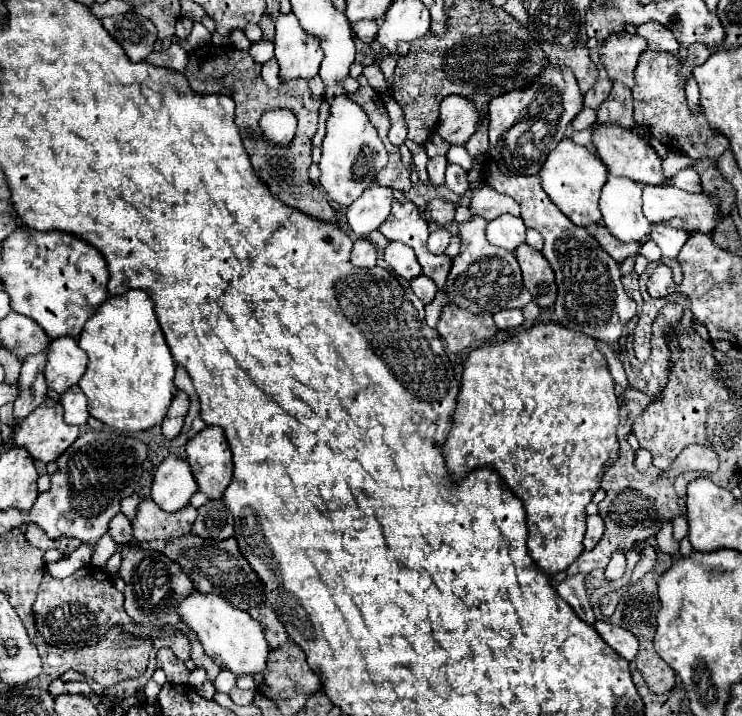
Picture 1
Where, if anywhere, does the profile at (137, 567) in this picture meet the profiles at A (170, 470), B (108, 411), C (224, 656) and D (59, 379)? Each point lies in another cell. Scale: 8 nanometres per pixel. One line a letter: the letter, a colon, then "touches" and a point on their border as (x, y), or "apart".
A: apart
B: apart
C: touches (182, 602)
D: apart

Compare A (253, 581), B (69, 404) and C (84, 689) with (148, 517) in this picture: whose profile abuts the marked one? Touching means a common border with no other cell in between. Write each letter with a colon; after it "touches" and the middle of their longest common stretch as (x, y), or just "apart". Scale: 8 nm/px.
A: touches (162, 538)
B: apart
C: apart

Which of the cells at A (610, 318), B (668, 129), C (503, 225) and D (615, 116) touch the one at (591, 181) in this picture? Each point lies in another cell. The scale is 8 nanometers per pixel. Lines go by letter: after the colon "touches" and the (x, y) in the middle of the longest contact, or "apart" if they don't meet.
A: touches (557, 206)
B: apart
C: apart
D: apart

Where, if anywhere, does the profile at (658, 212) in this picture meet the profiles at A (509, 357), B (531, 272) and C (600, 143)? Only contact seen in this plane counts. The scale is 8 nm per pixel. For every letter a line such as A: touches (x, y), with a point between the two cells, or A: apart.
A: apart
B: apart
C: touches (656, 184)

